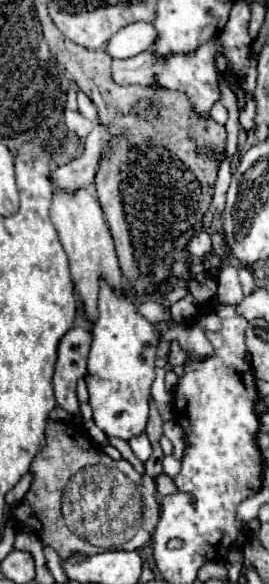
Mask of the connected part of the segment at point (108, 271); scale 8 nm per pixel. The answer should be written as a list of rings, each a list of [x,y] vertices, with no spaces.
[[[55,188],[53,192],[53,204],[51,204],[51,222],[57,230],[59,242],[69,258],[71,266],[71,278],[75,284],[75,290],[79,292],[83,304],[85,304],[85,314],[89,322],[97,318],[97,294],[99,294],[99,278],[105,276],[109,284],[115,290],[123,290],[123,280],[121,280],[121,268],[115,256],[115,244],[109,232],[109,226],[105,224],[105,216],[101,210],[101,204],[97,202],[97,192],[95,188],[79,188],[75,192],[67,192],[65,188]]]

